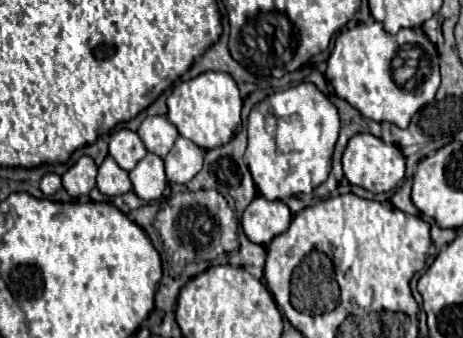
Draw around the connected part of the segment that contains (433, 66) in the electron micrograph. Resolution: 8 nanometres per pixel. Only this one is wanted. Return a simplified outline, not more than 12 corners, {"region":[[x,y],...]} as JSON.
{"region":[[378,21],[342,31],[326,79],[406,129],[440,87],[436,45]]}

